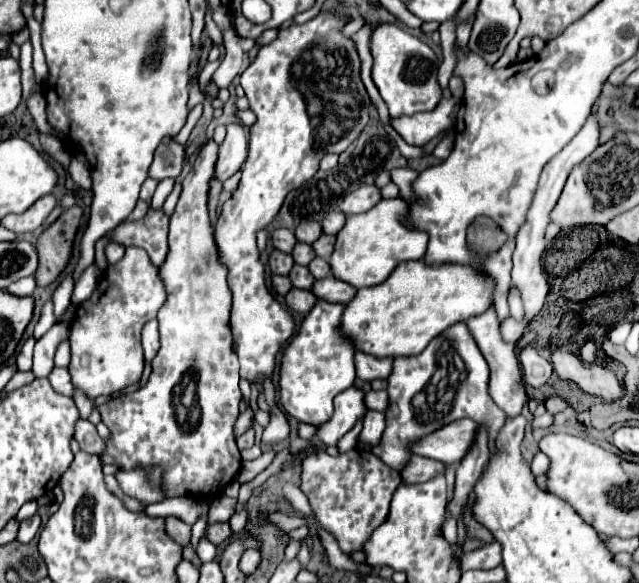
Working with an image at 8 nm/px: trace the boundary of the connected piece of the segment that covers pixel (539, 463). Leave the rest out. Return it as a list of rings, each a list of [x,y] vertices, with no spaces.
[[[537,451],[535,457],[533,457],[533,461],[531,461],[533,473],[535,473],[535,475],[545,475],[545,473],[547,473],[547,467],[549,467],[549,459],[545,457],[545,453]]]

